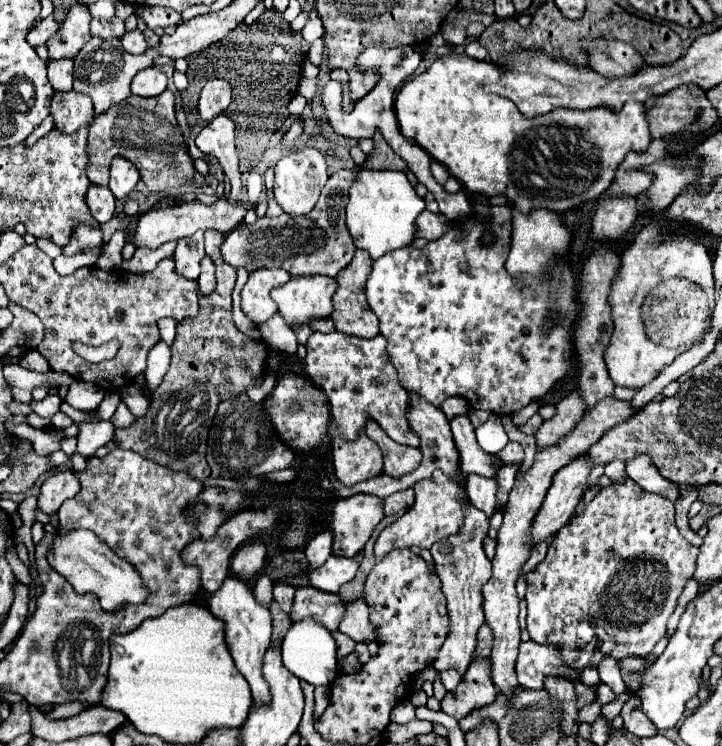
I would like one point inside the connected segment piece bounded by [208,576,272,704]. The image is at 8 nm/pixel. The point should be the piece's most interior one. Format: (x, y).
(247, 626)

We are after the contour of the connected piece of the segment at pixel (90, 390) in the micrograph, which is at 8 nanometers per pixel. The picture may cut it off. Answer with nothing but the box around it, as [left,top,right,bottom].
[66,380,104,410]

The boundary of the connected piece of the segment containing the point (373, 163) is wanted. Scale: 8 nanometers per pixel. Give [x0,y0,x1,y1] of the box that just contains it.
[366,136,406,170]

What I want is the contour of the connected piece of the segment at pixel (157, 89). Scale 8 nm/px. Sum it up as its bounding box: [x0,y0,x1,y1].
[132,68,166,96]

